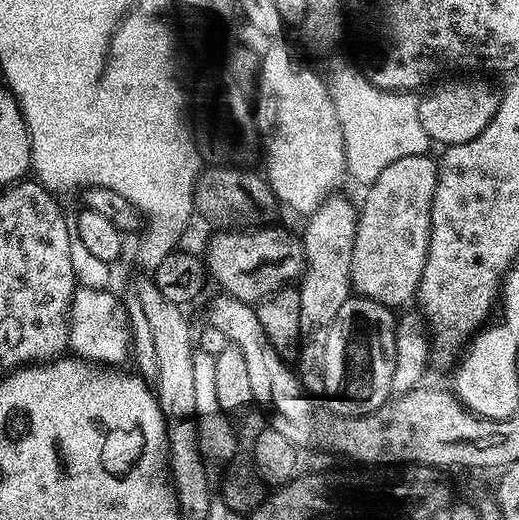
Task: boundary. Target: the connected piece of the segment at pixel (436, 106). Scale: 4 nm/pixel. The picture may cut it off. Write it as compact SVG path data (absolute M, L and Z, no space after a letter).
M443 80L440 82L443 82L440 84L440 86L432 85L430 89L431 91L428 92L427 95L422 95L422 97L419 98L419 116L421 118L421 128L425 128L425 132L427 135L430 136L432 143L438 144L440 142L440 147L446 148L448 146L456 146L457 144L465 144L469 140L473 140L476 138L481 131L489 124L489 120L492 116L495 114L495 109L499 107L499 100L500 95L498 93L495 94L493 91L490 90L489 87L486 86L483 82L447 82L451 80Z

